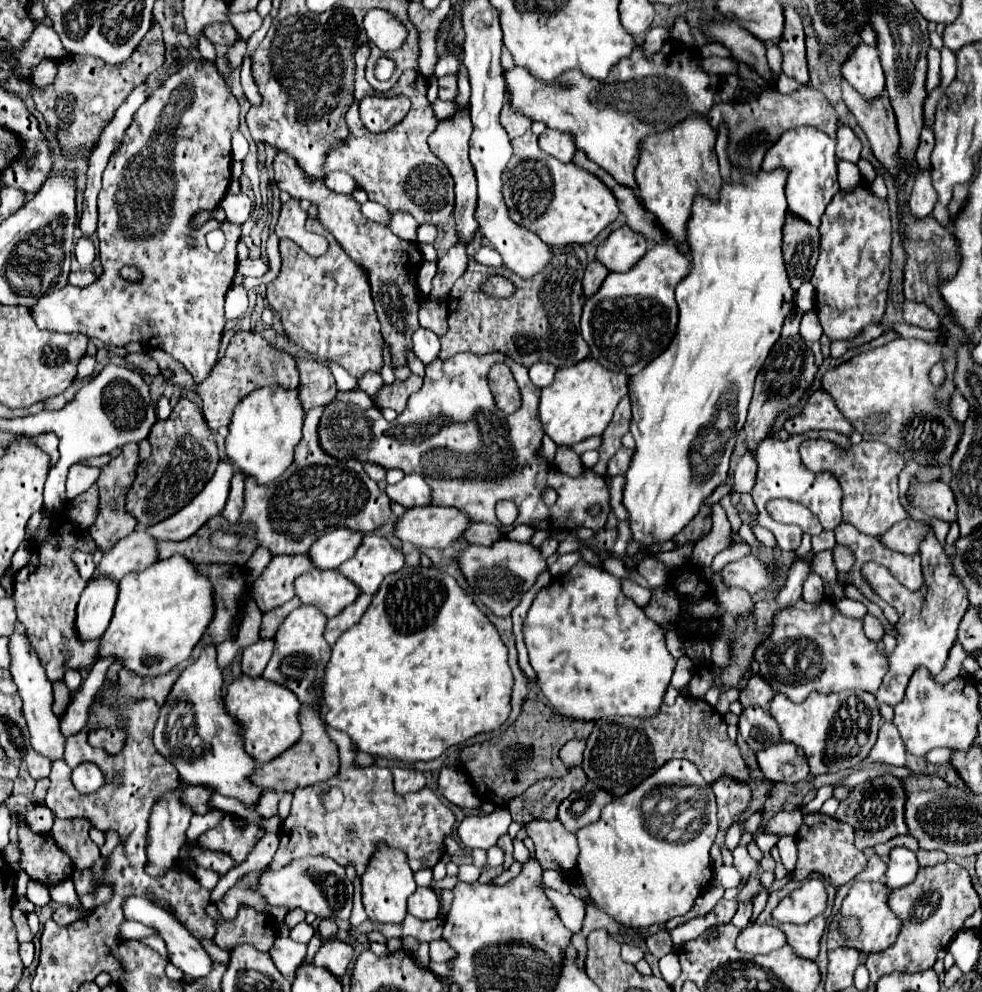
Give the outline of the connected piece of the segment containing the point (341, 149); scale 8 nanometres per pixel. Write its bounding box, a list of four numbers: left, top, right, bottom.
[323,45,453,225]

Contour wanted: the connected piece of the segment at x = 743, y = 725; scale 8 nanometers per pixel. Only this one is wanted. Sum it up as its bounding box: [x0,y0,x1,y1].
[737,705,781,751]

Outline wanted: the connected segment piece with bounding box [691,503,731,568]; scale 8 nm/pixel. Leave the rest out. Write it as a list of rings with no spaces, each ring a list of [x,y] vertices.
[[[713,505],[712,514],[712,529],[695,545],[691,557],[693,564],[703,568],[709,567],[716,554],[726,549],[731,541],[731,525],[722,506]]]

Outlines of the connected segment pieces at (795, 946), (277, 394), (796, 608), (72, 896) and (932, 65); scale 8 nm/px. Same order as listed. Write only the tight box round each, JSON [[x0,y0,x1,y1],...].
[[765,881,835,961],[225,387,303,485],[755,599,889,703],[49,879,83,909],[927,49,941,91]]

